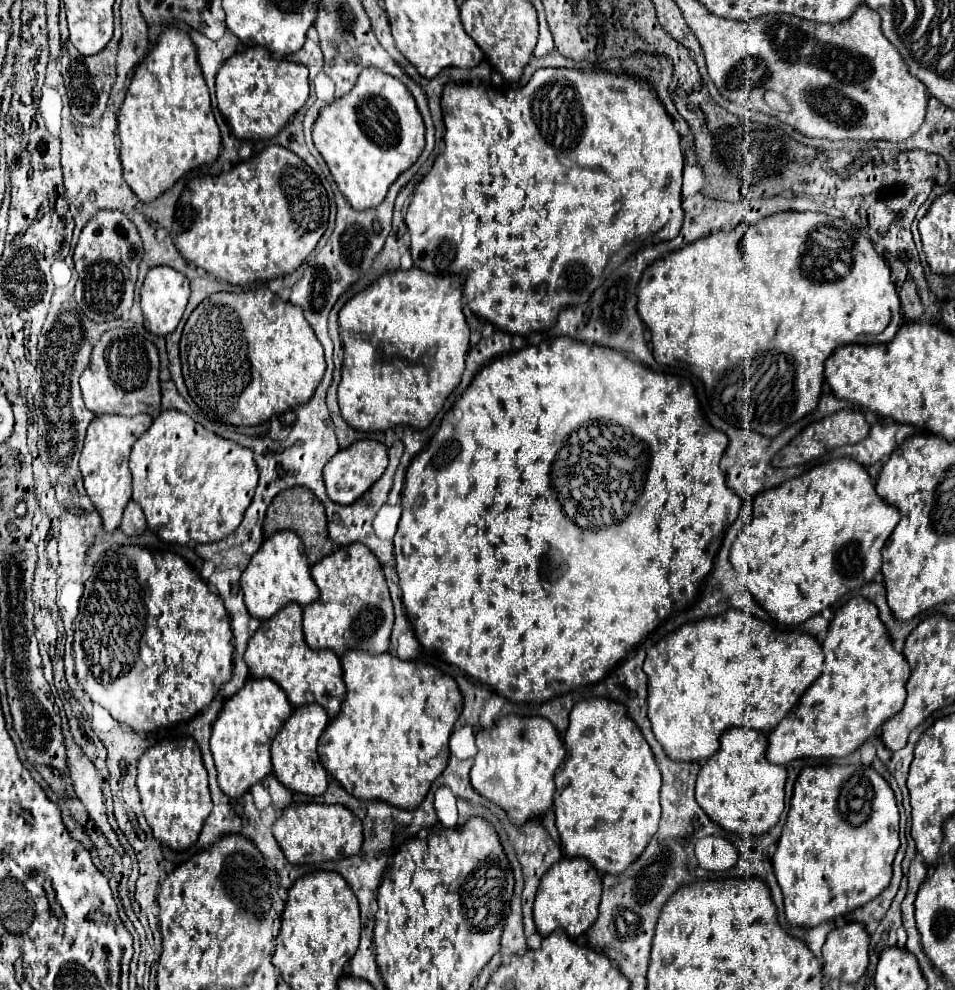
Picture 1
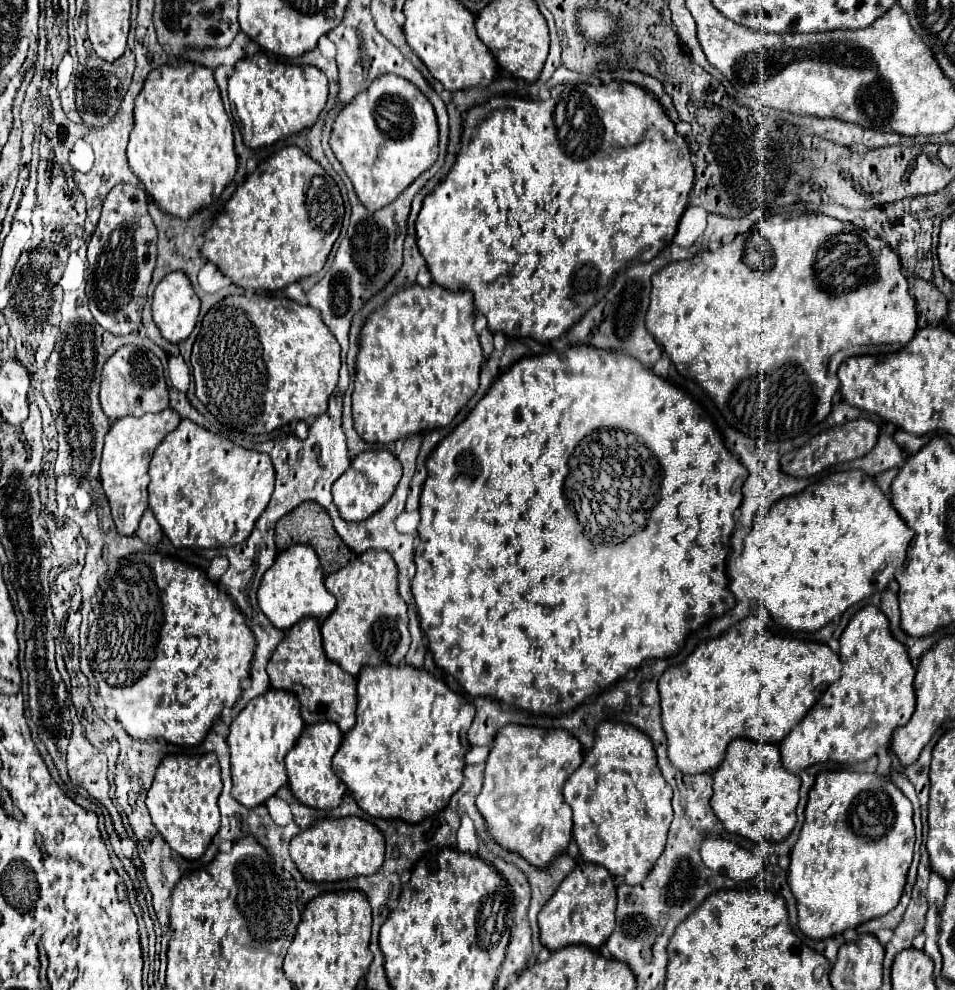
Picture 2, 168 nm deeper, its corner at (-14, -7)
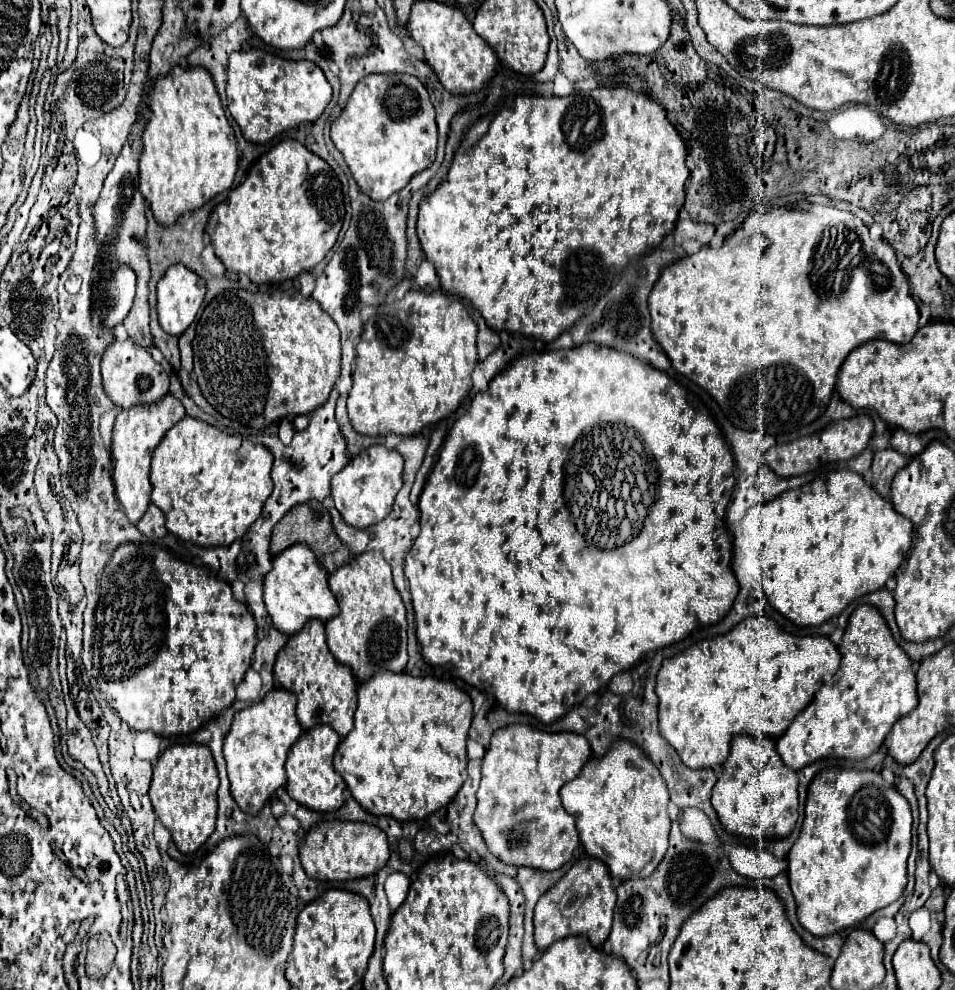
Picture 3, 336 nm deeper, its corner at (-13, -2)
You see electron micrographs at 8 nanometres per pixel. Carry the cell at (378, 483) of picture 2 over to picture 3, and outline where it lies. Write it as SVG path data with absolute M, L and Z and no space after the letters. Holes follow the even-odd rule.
M373 445L353 457L343 471L339 471L331 479L331 497L335 509L341 513L343 521L353 527L369 527L385 519L391 511L393 499L401 489L403 473L403 457L397 451L387 449L385 445Z

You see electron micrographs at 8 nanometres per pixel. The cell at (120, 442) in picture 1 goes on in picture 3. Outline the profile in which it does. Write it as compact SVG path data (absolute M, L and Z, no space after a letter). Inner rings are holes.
M165 395L157 403L137 405L125 409L117 415L113 437L111 437L111 459L113 459L113 485L115 495L121 505L121 511L131 523L137 523L151 503L151 483L149 483L149 465L151 453L163 439L163 435L185 417L185 407L173 395Z

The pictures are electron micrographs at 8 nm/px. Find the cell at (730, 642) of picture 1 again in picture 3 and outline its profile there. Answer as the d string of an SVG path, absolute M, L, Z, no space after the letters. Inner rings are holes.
M745 617L729 633L703 639L681 655L663 661L657 673L661 737L679 753L681 761L689 769L709 769L721 765L729 755L731 735L751 733L761 737L779 737L813 701L823 677L837 673L839 659L837 647L825 635L799 637L785 633L768 617Z

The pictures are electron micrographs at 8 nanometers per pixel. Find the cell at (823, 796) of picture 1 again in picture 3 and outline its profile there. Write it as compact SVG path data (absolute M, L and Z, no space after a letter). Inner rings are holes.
M841 767L819 771L807 791L805 821L799 839L787 855L787 873L797 903L799 923L815 937L825 937L843 931L869 917L873 911L897 901L907 885L911 825L909 801L893 785L887 785L881 773Z

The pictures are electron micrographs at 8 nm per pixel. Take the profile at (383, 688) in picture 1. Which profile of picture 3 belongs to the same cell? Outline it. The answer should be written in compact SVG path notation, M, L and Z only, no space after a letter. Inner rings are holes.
M379 671L357 687L359 707L353 731L341 739L333 767L345 779L353 799L373 815L389 815L399 821L423 819L447 805L467 779L465 741L473 721L471 697L451 681L413 677L409 673Z

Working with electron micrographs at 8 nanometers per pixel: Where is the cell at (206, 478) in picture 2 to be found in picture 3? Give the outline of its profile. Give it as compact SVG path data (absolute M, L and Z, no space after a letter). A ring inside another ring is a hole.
M187 415L185 419L181 419L181 423L177 423L167 431L165 439L161 439L157 449L153 451L151 501L163 511L167 529L173 535L181 537L183 541L201 547L229 545L235 539L243 537L249 525L261 515L261 509L273 491L273 483L269 477L271 467L273 467L273 455L267 447L255 445L235 435L227 435L221 429Z

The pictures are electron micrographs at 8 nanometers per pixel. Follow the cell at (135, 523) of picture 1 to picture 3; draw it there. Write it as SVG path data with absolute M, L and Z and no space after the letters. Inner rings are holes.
M149 505L147 513L141 517L141 521L137 523L137 529L147 537L147 539L159 539L167 533L165 529L165 517L161 513L159 507Z

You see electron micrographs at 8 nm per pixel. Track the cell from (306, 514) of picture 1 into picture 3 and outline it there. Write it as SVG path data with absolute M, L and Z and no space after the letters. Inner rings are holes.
M307 501L301 503L297 507L293 507L275 527L273 527L273 537L271 537L271 555L277 555L281 551L285 551L287 547L295 545L295 543L305 543L309 545L309 549L317 555L317 559L321 561L321 565L333 573L339 567L347 565L351 561L351 551L349 547L345 547L345 543L341 543L341 539L337 537L337 533L331 527L331 515L325 509L323 503L319 501Z

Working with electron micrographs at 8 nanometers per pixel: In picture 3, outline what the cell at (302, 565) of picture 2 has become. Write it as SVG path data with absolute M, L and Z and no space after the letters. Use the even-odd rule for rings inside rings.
M301 543L275 555L273 569L263 579L263 601L273 625L285 635L297 633L307 619L327 621L339 613L339 605L327 585L327 571L321 567L321 563L317 563L313 551Z

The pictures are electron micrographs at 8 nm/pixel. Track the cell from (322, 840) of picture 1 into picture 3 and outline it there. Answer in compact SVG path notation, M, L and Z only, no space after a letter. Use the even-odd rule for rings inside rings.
M323 821L313 825L301 847L299 847L301 863L305 867L305 873L311 879L317 881L351 881L357 877L367 877L377 873L381 867L385 867L389 859L389 845L387 835L369 823L361 821Z

